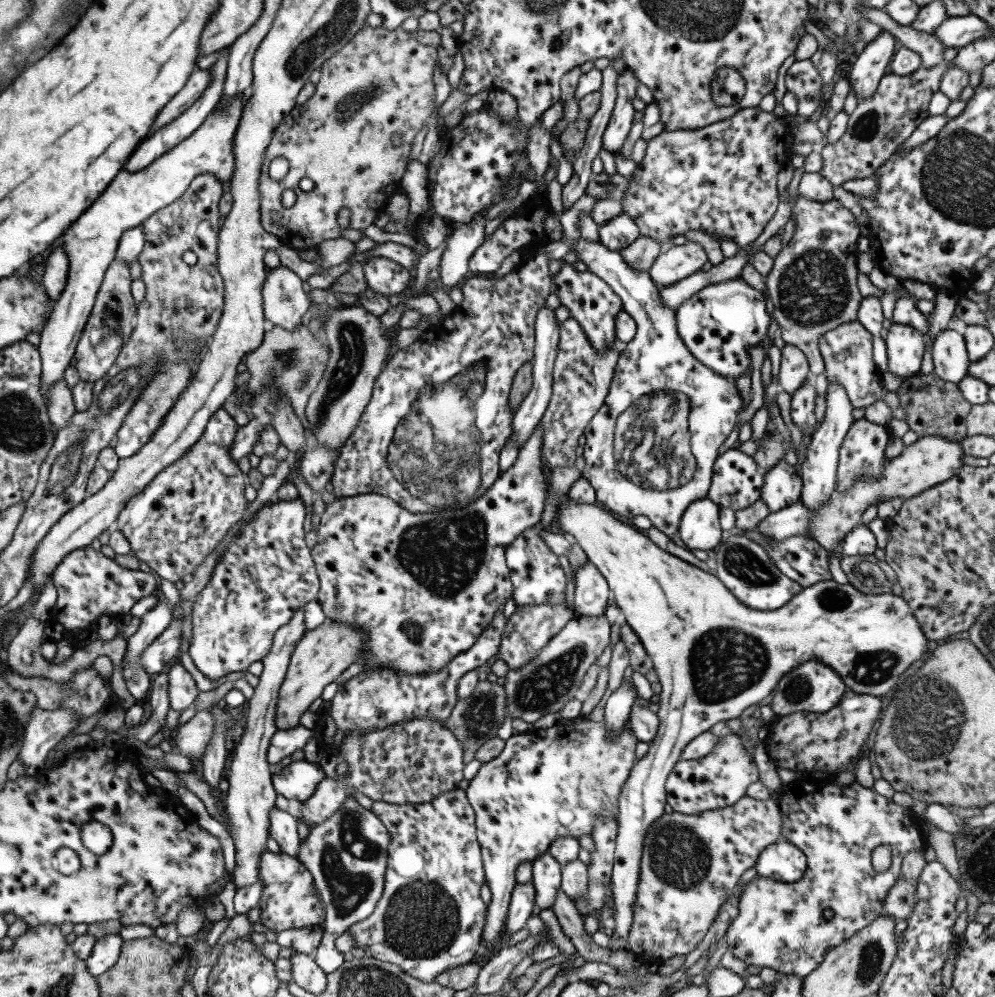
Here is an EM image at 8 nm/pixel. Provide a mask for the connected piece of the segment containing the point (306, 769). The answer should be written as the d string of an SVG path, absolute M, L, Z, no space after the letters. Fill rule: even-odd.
M305 759L301 761L286 761L282 764L282 770L279 774L272 774L272 784L276 789L276 794L280 793L286 799L297 799L298 801L309 800L316 792L316 786L326 778L326 773L322 770L320 764L311 763Z

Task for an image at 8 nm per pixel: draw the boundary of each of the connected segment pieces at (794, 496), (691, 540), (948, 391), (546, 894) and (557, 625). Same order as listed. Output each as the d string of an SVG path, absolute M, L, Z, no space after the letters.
M782 460L764 474L760 500L766 502L770 512L776 512L801 500L802 488L801 476L788 462Z
M707 496L686 508L680 520L680 540L691 550L716 550L725 532L719 521L720 507Z
M933 372L906 379L896 393L900 399L900 406L906 411L904 420L910 430L914 430L919 437L940 435L958 442L967 437L966 417L972 404L964 398L956 384L941 380Z
M548 852L531 864L533 865L531 884L536 890L534 896L536 908L552 909L552 902L556 900L556 894L560 892L562 885L562 866Z
M566 602L558 605L518 606L506 622L496 657L504 660L510 669L520 670L520 667L524 667L524 663L536 658L538 651L542 651L542 647L550 643L550 639L576 616L575 607L566 607Z

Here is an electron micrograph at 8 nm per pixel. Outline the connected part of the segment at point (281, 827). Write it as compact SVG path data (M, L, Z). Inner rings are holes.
M274 806L269 813L269 827L269 836L280 845L281 852L297 858L301 842L297 819Z

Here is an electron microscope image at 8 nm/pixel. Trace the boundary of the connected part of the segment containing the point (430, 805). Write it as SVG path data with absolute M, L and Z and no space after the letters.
M456 788L454 790L440 794L434 800L421 804L389 804L386 801L374 801L370 811L380 819L382 825L389 830L389 861L385 871L385 882L383 895L380 897L374 912L364 920L354 923L348 927L348 931L354 937L354 947L361 948L367 956L380 959L384 962L395 964L408 975L422 979L422 981L436 981L436 975L440 972L454 968L458 965L472 962L482 943L484 926L486 924L486 910L488 905L482 900L480 890L486 883L483 861L481 858L481 847L477 840L477 822L473 807L468 801L466 791Z

